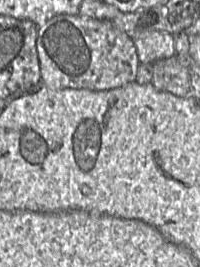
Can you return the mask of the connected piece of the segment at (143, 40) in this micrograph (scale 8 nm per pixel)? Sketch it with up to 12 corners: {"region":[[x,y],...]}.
{"region":[[148,31],[133,39],[140,63],[175,54],[174,36]]}

